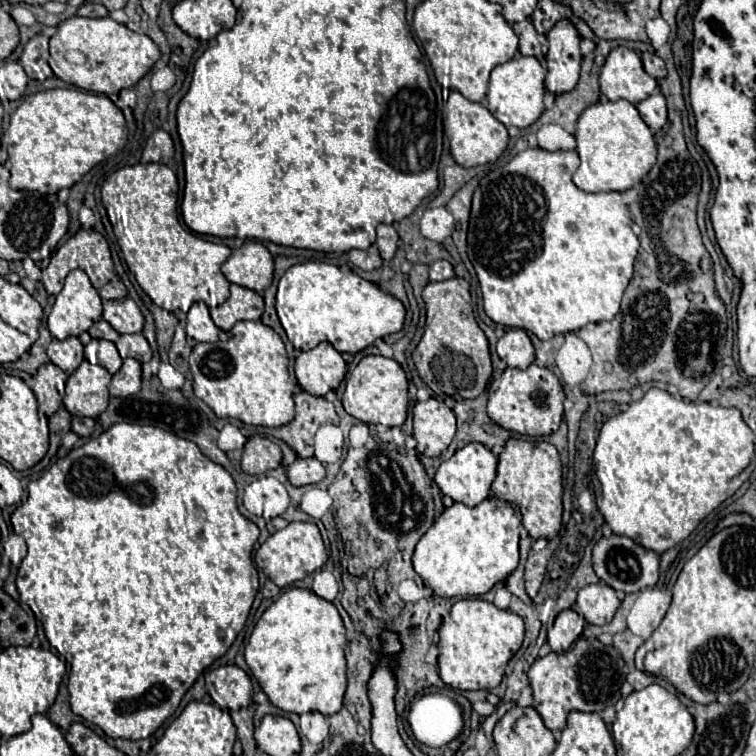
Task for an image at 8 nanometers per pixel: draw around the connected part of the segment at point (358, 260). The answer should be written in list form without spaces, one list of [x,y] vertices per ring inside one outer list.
[[[373,244],[369,250],[351,250],[349,252],[349,260],[361,268],[361,270],[375,270],[381,266],[381,256],[379,256],[379,250],[377,246]]]

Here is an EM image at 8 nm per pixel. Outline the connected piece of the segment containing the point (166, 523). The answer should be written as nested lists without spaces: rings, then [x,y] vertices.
[[[113,424],[101,436],[87,444],[73,448],[67,456],[59,458],[43,476],[29,484],[27,502],[17,506],[11,515],[15,534],[23,536],[27,544],[27,556],[23,558],[16,575],[16,586],[21,602],[29,604],[37,620],[45,628],[45,636],[59,655],[70,664],[69,702],[71,710],[83,716],[87,722],[99,726],[111,738],[143,740],[149,738],[179,706],[183,694],[193,686],[197,676],[209,668],[219,656],[223,656],[243,630],[255,600],[259,582],[253,566],[253,544],[259,538],[259,528],[237,510],[237,488],[229,472],[209,460],[195,442],[179,438],[157,426],[139,424]]]

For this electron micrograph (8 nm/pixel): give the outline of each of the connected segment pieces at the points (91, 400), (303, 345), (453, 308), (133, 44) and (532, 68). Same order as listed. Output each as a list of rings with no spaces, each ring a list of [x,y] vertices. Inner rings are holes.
[[[83,360],[81,366],[67,380],[63,396],[65,408],[73,416],[97,418],[109,402],[109,382],[111,374],[103,366],[93,366]]]
[[[305,262],[291,266],[281,276],[277,315],[295,350],[311,350],[319,342],[329,342],[337,352],[357,354],[377,338],[399,332],[405,322],[405,306],[351,270],[347,272],[327,262]]]
[[[463,278],[429,282],[423,288],[423,300],[427,306],[427,324],[421,342],[413,350],[413,362],[421,380],[435,394],[447,394],[457,400],[477,398],[485,390],[493,368],[487,336],[477,326],[471,310],[469,282]]]
[[[73,16],[69,20],[63,20],[57,26],[57,32],[50,38],[49,52],[48,63],[57,78],[87,92],[101,92],[101,94],[117,94],[123,88],[133,88],[161,56],[157,44],[147,34],[133,32],[109,16],[107,18]],[[67,50],[83,52],[87,62],[83,66],[67,62],[65,60]]]
[[[513,56],[509,62],[499,64],[491,70],[489,92],[487,92],[487,108],[489,112],[503,122],[507,128],[527,128],[543,114],[543,98],[545,98],[545,68],[539,64],[535,56]]]

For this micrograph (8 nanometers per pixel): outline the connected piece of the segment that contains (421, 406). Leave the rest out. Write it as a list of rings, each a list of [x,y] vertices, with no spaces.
[[[437,398],[417,402],[413,408],[413,438],[423,456],[439,456],[456,435],[457,422],[451,408]]]

